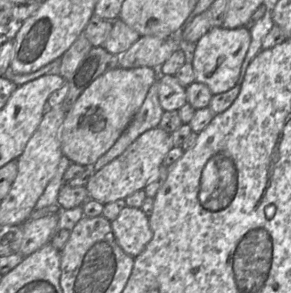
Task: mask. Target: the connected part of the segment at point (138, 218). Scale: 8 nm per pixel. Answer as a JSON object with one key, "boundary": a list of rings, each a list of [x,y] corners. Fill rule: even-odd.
{"boundary":[[[125,206],[117,218],[111,221],[111,227],[118,245],[126,254],[133,258],[144,250],[153,236],[149,225],[149,217],[147,217],[140,208]]]}

